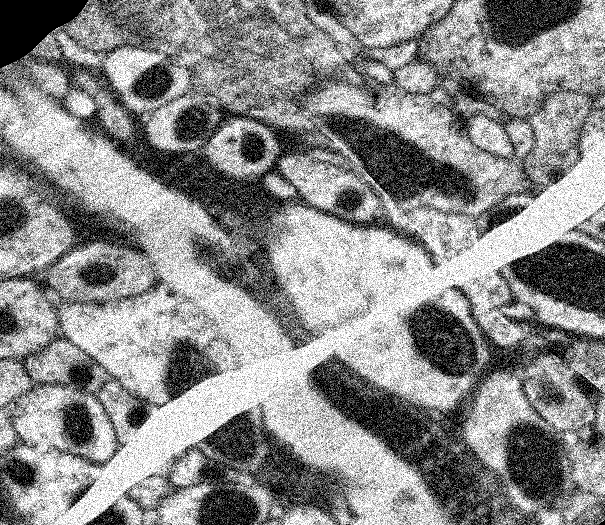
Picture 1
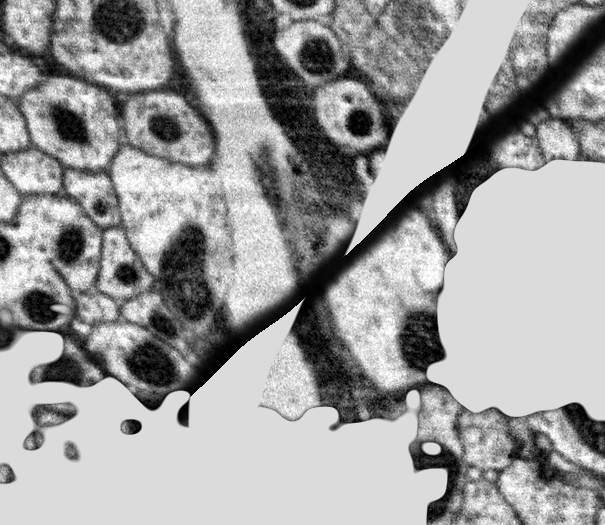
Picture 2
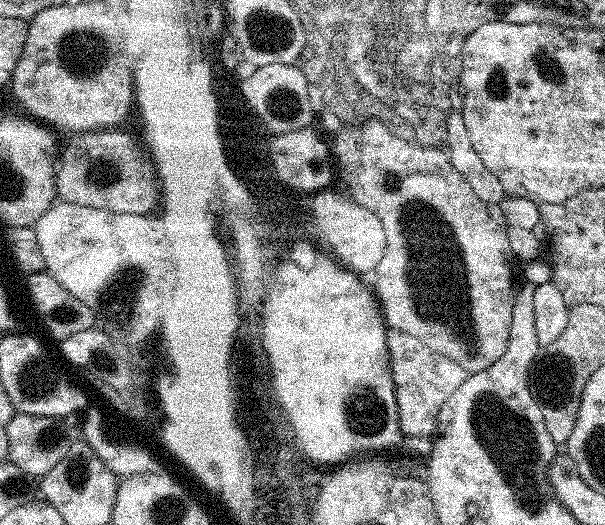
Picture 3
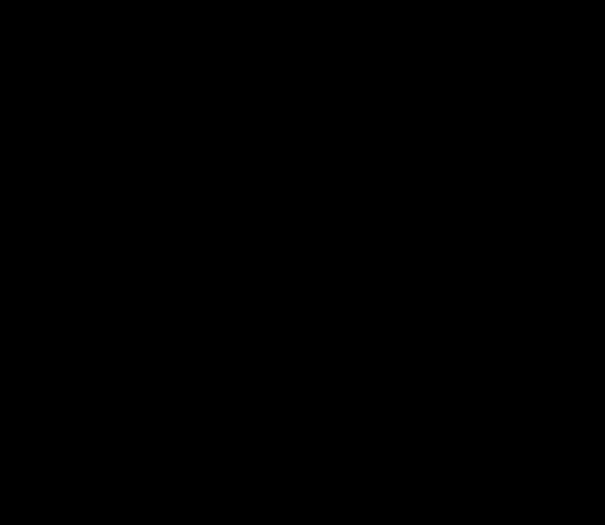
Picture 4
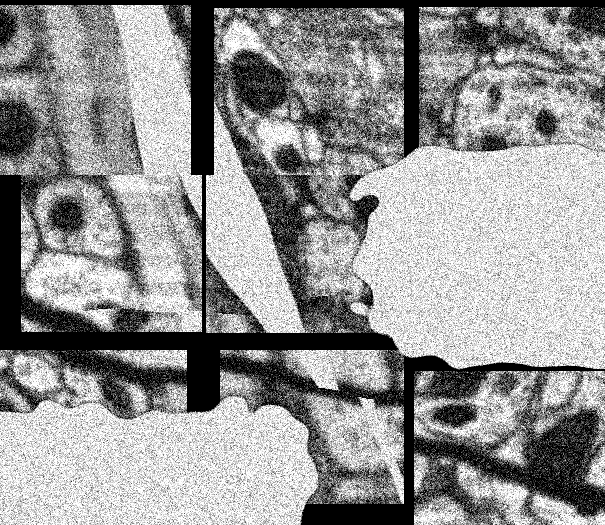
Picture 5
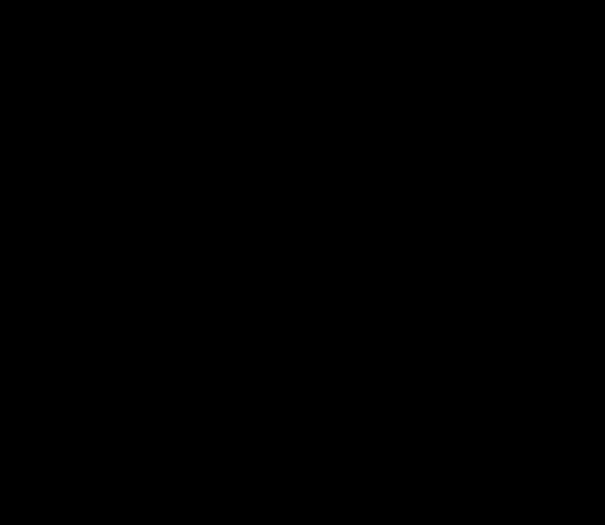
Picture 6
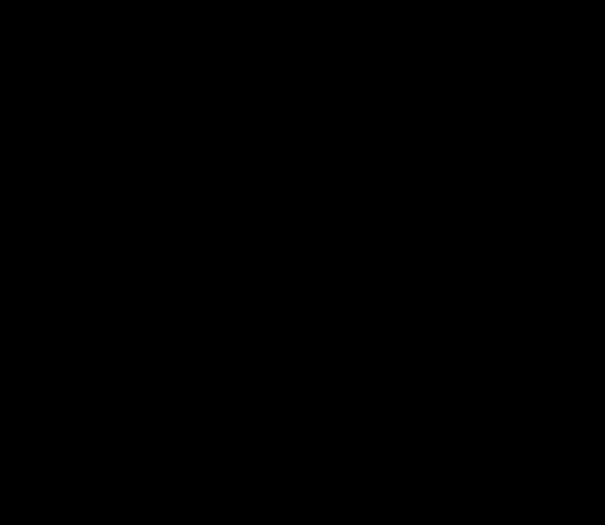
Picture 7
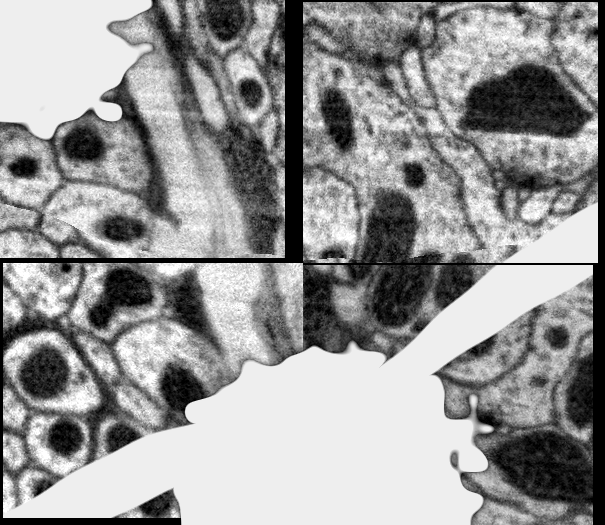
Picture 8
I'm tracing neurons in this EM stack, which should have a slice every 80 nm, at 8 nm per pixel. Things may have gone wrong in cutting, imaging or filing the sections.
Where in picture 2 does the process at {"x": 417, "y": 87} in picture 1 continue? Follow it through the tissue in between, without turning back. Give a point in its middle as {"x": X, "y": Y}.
{"x": 559, "y": 144}

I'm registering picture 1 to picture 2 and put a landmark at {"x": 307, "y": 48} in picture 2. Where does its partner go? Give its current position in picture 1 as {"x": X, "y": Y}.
{"x": 181, "y": 125}

